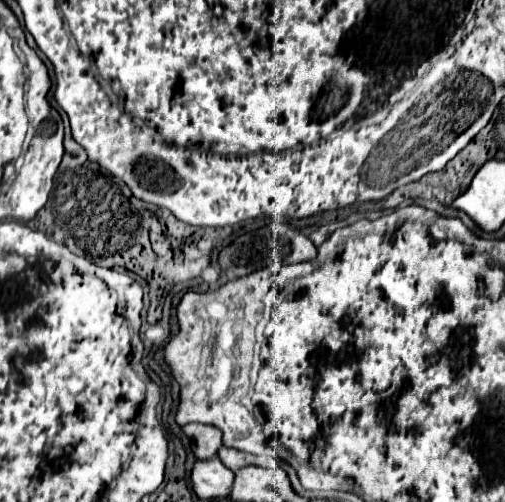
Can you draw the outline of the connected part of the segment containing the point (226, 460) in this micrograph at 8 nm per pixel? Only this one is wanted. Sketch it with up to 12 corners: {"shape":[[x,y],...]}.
{"shape":[[223,447],[219,459],[231,471],[247,467],[245,453]]}

